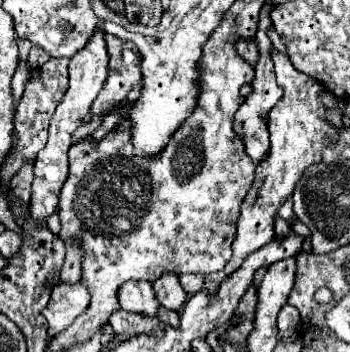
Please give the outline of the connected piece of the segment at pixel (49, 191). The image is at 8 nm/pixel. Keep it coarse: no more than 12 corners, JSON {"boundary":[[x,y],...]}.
{"boundary":[[105,32],[71,56],[69,88],[35,158],[33,216],[57,208],[71,134],[107,76]]}

